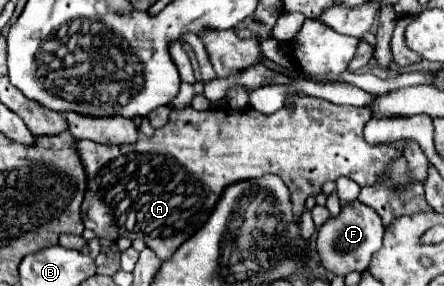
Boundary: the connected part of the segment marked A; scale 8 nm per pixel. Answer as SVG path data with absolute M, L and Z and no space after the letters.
M292 96L290 102L294 102L292 112L282 108L274 114L260 114L250 106L242 110L214 108L208 112L198 112L188 106L184 108L184 122L168 120L162 128L156 128L154 136L144 136L138 130L138 142L126 146L76 140L74 148L78 150L80 162L88 178L88 188L82 202L84 228L90 228L96 232L98 238L108 238L112 242L118 238L142 238L160 260L166 260L186 238L190 238L206 222L222 190L232 182L258 178L266 172L278 174L290 188L294 216L296 220L300 220L304 200L310 194L318 194L324 182L348 176L360 186L374 184L384 172L384 166L398 154L402 154L404 140L386 146L366 144L362 130L364 124L370 120L370 110L356 106L336 106L328 100L314 96Z

